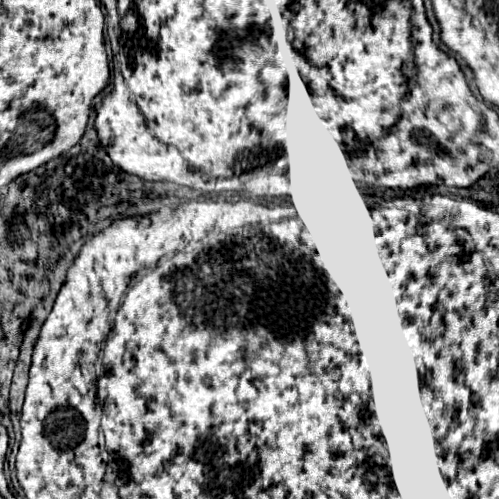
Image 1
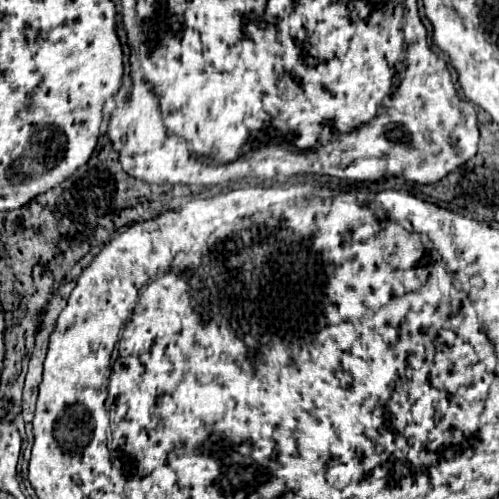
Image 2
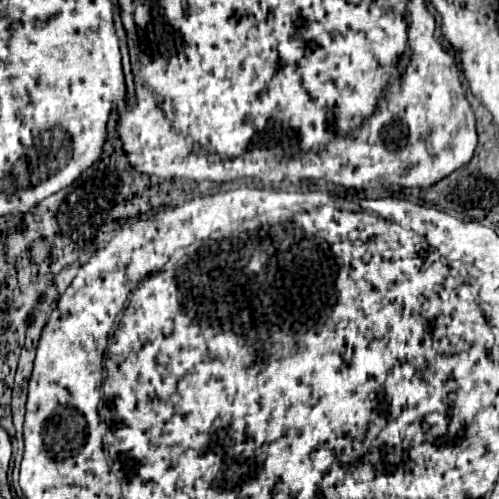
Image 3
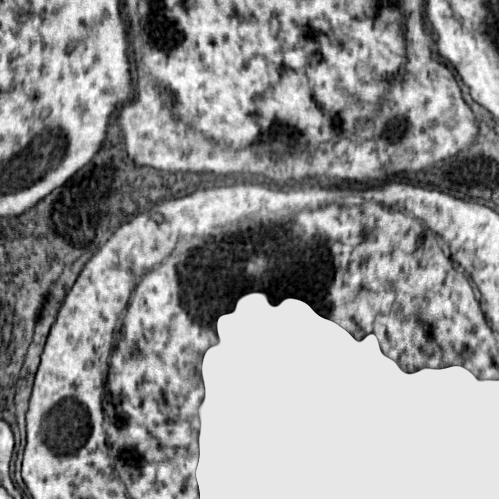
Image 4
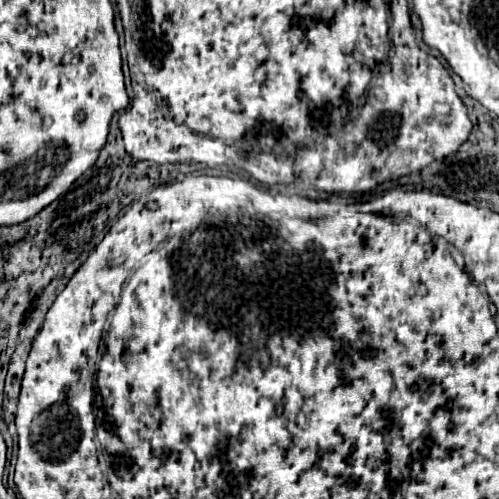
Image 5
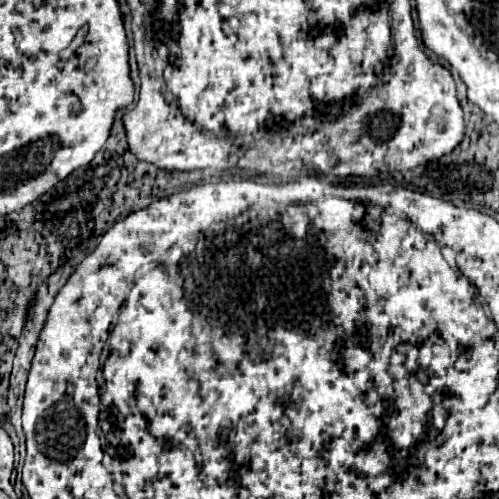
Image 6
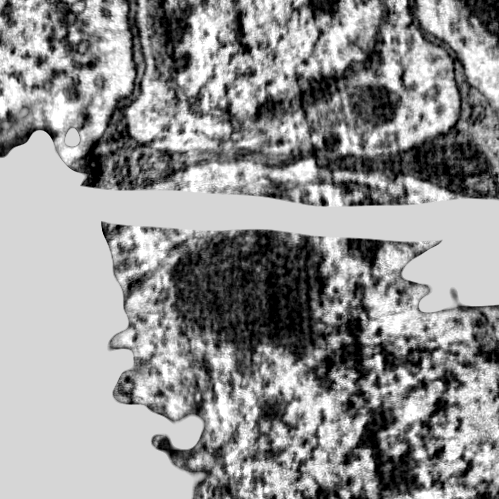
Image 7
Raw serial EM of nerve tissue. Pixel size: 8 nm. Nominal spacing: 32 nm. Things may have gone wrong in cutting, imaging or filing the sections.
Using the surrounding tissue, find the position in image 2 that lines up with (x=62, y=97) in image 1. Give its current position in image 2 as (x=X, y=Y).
(x=68, y=105)

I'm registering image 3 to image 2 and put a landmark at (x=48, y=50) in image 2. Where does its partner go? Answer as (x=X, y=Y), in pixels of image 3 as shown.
(x=46, y=41)

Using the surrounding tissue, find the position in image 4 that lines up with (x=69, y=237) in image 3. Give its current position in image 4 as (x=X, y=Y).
(x=68, y=237)

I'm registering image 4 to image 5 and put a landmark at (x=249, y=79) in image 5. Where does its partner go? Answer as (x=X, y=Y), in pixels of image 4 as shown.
(x=264, y=80)

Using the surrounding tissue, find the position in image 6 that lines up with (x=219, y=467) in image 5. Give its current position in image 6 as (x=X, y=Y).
(x=220, y=455)

